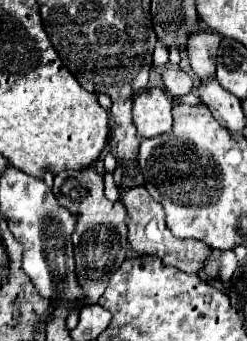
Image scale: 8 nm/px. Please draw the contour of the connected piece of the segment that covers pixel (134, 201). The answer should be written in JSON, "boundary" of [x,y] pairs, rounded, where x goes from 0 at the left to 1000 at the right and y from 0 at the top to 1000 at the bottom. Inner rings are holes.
{"boundary":[[[579,543],[555,548],[474,548],[482,560],[482,589],[506,601],[514,613],[514,666],[522,666],[522,713],[555,742],[595,742],[619,754],[644,754],[668,777],[717,783],[749,801],[814,801],[838,777],[838,760],[854,748],[854,724],[830,724],[830,713],[798,707],[798,701],[717,701],[684,683],[684,672],[668,666],[668,642],[660,642],[660,607],[652,595],[636,595],[628,584],[611,584],[611,572],[587,560]]]}

